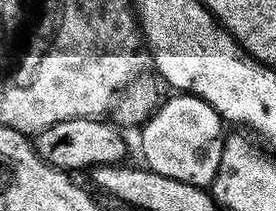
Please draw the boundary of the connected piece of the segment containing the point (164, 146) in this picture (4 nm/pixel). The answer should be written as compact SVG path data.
M172 93L169 96L169 99L165 98L161 102L158 110L146 124L146 130L152 134L152 156L146 160L146 166L148 170L162 177L170 177L174 181L186 181L195 187L211 188L222 158L226 138L225 124L219 113L206 100L187 93Z

